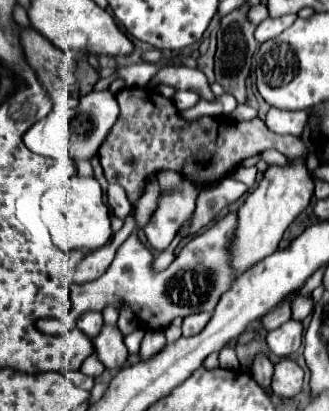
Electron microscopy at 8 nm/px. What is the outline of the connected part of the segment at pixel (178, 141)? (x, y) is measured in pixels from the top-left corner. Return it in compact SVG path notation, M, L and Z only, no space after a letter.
M149 87L123 89L117 93L117 101L121 113L99 147L99 161L107 181L121 185L131 201L139 197L141 183L155 171L173 169L201 185L211 185L231 173L243 159L259 155L261 151L276 149L287 158L297 157L305 151L299 137L277 135L269 131L261 119L243 123L235 123L227 117L183 121L173 101Z

